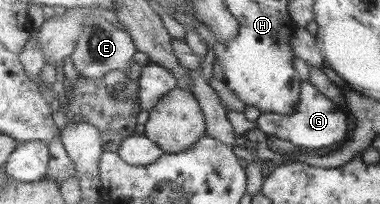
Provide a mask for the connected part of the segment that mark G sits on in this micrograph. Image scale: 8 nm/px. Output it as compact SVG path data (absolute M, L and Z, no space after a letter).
M308 78L302 80L302 102L298 106L297 112L294 112L290 115L280 115L277 113L260 113L259 117L255 121L256 126L258 126L258 129L265 134L265 137L277 137L281 140L288 140L295 146L299 147L302 152L308 152L310 150L311 153L309 154L312 155L313 152L311 150L321 150L321 148L327 148L327 146L333 146L333 144L339 144L339 142L343 142L343 140L345 140L345 136L347 136L347 128L349 128L347 120L349 120L349 118L347 117L347 113L345 113L344 108L342 108L341 104L337 104L335 101L332 101L328 96L325 96L324 93L322 93L320 89L318 89L316 85L312 83L311 79Z

